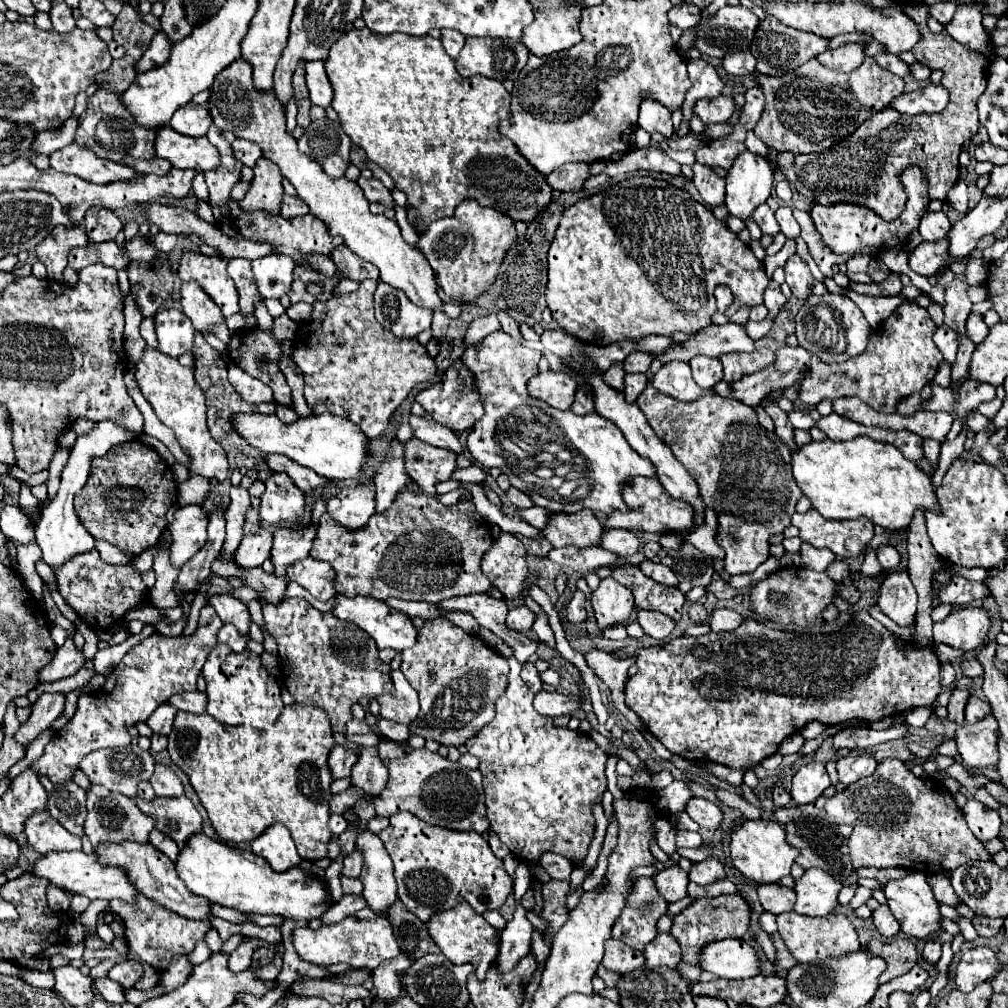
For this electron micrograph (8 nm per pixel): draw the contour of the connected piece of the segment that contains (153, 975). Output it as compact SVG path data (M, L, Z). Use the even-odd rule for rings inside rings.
M140 962L143 966L143 976L136 982L134 988L137 990L148 990L153 987L159 980L159 975L157 970L149 966L147 963Z

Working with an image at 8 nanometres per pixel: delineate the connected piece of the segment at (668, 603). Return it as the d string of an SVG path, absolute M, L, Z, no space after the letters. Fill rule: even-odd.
M629 564L613 566L613 578L633 592L637 608L663 612L675 622L681 620L681 612L685 604L685 594L681 594L681 590L657 584L655 580L647 578L637 566L629 566Z

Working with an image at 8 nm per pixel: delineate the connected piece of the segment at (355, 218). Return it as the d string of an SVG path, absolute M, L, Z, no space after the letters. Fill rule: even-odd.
M239 58L237 62L231 62L221 74L217 74L217 78L211 86L209 114L221 132L233 132L235 138L243 138L243 140L249 140L249 142L255 142L257 146L261 146L263 158L269 158L271 162L275 162L279 166L281 174L295 186L297 196L309 206L309 212L313 216L321 218L333 236L343 236L345 244L355 252L353 254L345 244L333 248L331 260L337 266L335 276L323 276L323 274L311 272L311 268L297 266L295 280L293 280L293 286L289 292L289 298L293 304L297 304L297 302L313 304L313 300L327 302L329 298L335 296L333 294L335 286L343 278L347 278L347 280L365 280L365 278L377 280L379 272L381 272L379 280L403 290L409 296L409 300L413 300L417 306L425 306L431 310L441 308L441 298L437 296L433 268L429 266L427 258L403 240L401 230L399 230L395 220L389 220L383 214L375 216L369 212L367 200L365 200L361 188L357 186L357 182L351 182L347 178L333 178L331 180L321 170L321 166L317 162L313 162L309 156L299 152L297 140L285 128L283 104L277 100L277 94L273 94L273 90L257 90L253 86L253 68L249 66L249 62L243 62ZM315 280L321 282L325 288L325 292L317 298L305 290L305 286L309 282L315 282Z

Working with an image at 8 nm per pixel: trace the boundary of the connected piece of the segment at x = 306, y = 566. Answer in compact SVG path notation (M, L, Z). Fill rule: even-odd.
M313 558L299 560L293 566L289 566L287 580L297 582L299 586L309 590L311 596L315 596L321 602L327 602L327 600L331 600L335 596L333 568L331 568L329 562L313 560Z

